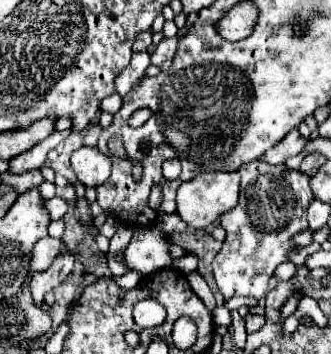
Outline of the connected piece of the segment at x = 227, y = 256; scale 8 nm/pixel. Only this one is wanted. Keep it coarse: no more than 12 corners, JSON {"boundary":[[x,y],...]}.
{"boundary":[[240,166],[240,200],[220,218],[212,262],[232,296],[266,296],[308,230],[310,176]]}

